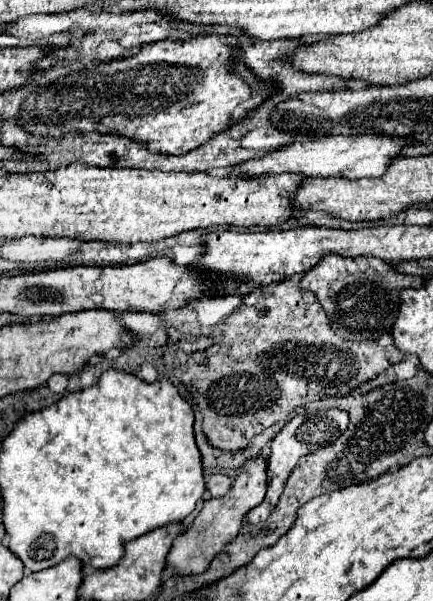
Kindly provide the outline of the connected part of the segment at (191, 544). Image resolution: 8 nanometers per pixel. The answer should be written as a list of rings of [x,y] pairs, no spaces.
[[[258,456],[240,468],[230,492],[224,498],[212,498],[212,500],[204,502],[204,508],[194,518],[194,522],[174,540],[174,544],[166,556],[166,568],[174,576],[202,574],[208,568],[208,564],[212,562],[212,558],[228,542],[234,540],[234,532],[238,534],[240,524],[244,520],[244,514],[248,510],[252,510],[256,504],[260,504],[264,494],[266,494],[266,460],[262,460]]]

